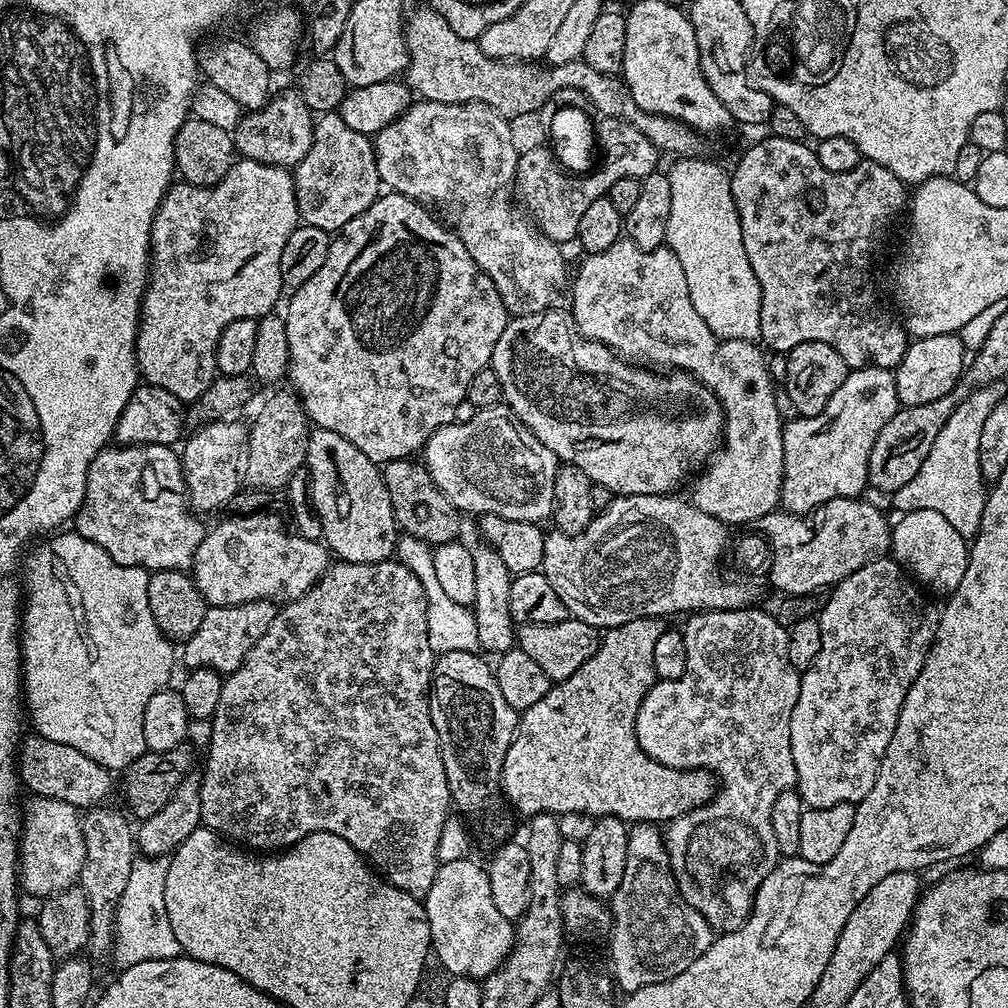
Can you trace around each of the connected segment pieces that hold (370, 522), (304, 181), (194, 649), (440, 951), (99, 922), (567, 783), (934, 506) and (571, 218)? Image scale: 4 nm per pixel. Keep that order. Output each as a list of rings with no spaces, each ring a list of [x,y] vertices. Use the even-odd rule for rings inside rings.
[[[313,427],[308,434],[308,459],[306,471],[312,489],[312,504],[316,507],[318,518],[324,531],[323,543],[329,553],[340,562],[382,562],[393,559],[398,539],[396,515],[390,502],[390,490],[386,490],[386,482],[381,465],[376,464],[354,442],[346,442],[342,434],[334,434],[334,430]]]
[[[339,111],[325,112],[316,120],[314,142],[310,142],[306,158],[296,165],[294,179],[301,221],[330,234],[358,218],[382,192],[373,141],[358,134],[358,130],[350,130],[350,126],[342,122]],[[330,150],[334,150],[334,176],[330,176]]]
[[[255,600],[229,608],[209,607],[202,618],[202,626],[194,630],[189,640],[183,641],[185,669],[213,668],[221,674],[238,670],[246,654],[250,654],[254,642],[270,630],[270,622],[274,622],[277,611],[277,605],[271,600]]]
[[[472,858],[460,861],[441,863],[434,876],[434,886],[422,898],[426,918],[430,922],[432,935],[432,952],[434,958],[448,971],[449,977],[465,976],[471,980],[483,981],[510,954],[512,943],[516,941],[516,929],[513,921],[502,918],[498,906],[494,906],[494,898],[490,894],[490,878],[485,865],[475,864]]]
[[[97,806],[87,809],[80,822],[82,838],[86,842],[86,858],[78,884],[90,902],[87,951],[93,952],[93,957],[107,957],[112,951],[112,941],[116,938],[116,907],[122,898],[122,890],[126,890],[126,882],[130,882],[130,870],[138,859],[134,828],[133,825],[128,825],[129,817],[123,811],[115,812],[108,807]]]
[[[659,616],[634,618],[607,629],[596,653],[586,658],[570,678],[553,683],[546,698],[519,713],[516,733],[500,775],[503,799],[512,803],[513,813],[521,812],[524,818],[531,818],[543,812],[573,812],[593,818],[613,816],[625,822],[667,822],[711,802],[718,791],[713,773],[706,768],[671,768],[660,764],[644,753],[636,737],[638,710],[657,681],[654,646],[665,630],[665,621]]]
[[[991,384],[973,389],[950,414],[949,421],[934,440],[918,473],[902,489],[893,493],[892,500],[899,513],[935,510],[965,539],[975,539],[988,493],[978,466],[979,435],[982,434],[986,417],[1003,397],[1004,392],[999,388],[999,385]]]
[[[606,116],[595,125],[595,130],[602,159],[591,171],[583,174],[564,174],[559,180],[549,182],[540,176],[540,152],[531,152],[528,147],[520,152],[514,192],[522,201],[527,215],[540,232],[546,234],[546,238],[557,242],[575,241],[578,222],[582,222],[582,214],[590,202],[594,202],[594,198],[607,196],[610,186],[614,186],[618,178],[643,178],[657,171],[658,153],[655,146],[650,138],[646,138],[646,134],[642,134],[642,130],[630,126],[630,122]]]

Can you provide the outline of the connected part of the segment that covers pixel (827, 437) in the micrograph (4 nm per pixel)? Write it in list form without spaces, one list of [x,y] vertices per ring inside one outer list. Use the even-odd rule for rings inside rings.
[[[853,368],[848,373],[846,382],[842,382],[842,386],[838,386],[838,391],[834,394],[834,398],[830,398],[830,402],[826,406],[826,410],[822,410],[822,414],[817,416],[801,416],[797,415],[796,420],[788,420],[784,425],[784,433],[782,434],[782,454],[784,455],[784,477],[782,478],[782,490],[780,491],[780,503],[783,511],[795,512],[797,514],[811,514],[816,509],[821,508],[826,502],[830,502],[839,496],[859,497],[869,486],[868,482],[868,463],[870,462],[870,450],[874,446],[874,438],[878,438],[878,434],[882,430],[882,426],[886,426],[886,422],[890,422],[890,418],[894,418],[894,414],[902,407],[898,398],[898,390],[896,389],[896,374],[891,368]]]

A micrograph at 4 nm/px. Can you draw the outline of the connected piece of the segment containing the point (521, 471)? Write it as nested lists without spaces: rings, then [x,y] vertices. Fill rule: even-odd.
[[[507,406],[481,408],[471,413],[469,420],[461,419],[434,430],[434,434],[424,443],[422,463],[428,469],[430,478],[461,514],[480,512],[484,516],[501,516],[507,520],[547,521],[552,515],[554,498],[554,478],[558,461],[556,456],[534,438],[534,434],[523,422],[512,415]]]

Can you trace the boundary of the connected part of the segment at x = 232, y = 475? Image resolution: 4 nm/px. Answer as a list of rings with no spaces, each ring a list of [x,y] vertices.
[[[221,418],[201,423],[200,429],[183,441],[185,444],[180,452],[180,461],[184,467],[184,481],[188,487],[188,503],[197,514],[212,512],[215,508],[230,503],[235,498],[240,484],[242,485],[248,428],[232,419],[236,418]]]

